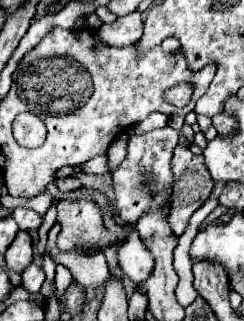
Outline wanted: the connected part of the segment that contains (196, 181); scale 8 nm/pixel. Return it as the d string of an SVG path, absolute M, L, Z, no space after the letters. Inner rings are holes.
M188 147L174 149L172 171L176 177L174 203L170 209L170 227L174 235L182 235L190 215L208 199L214 179L202 155L194 155Z

